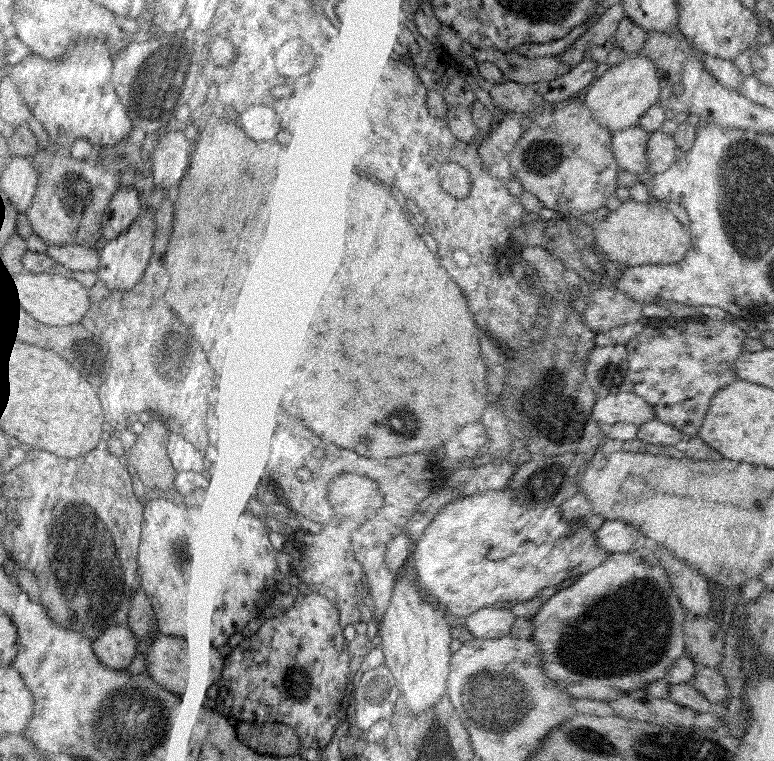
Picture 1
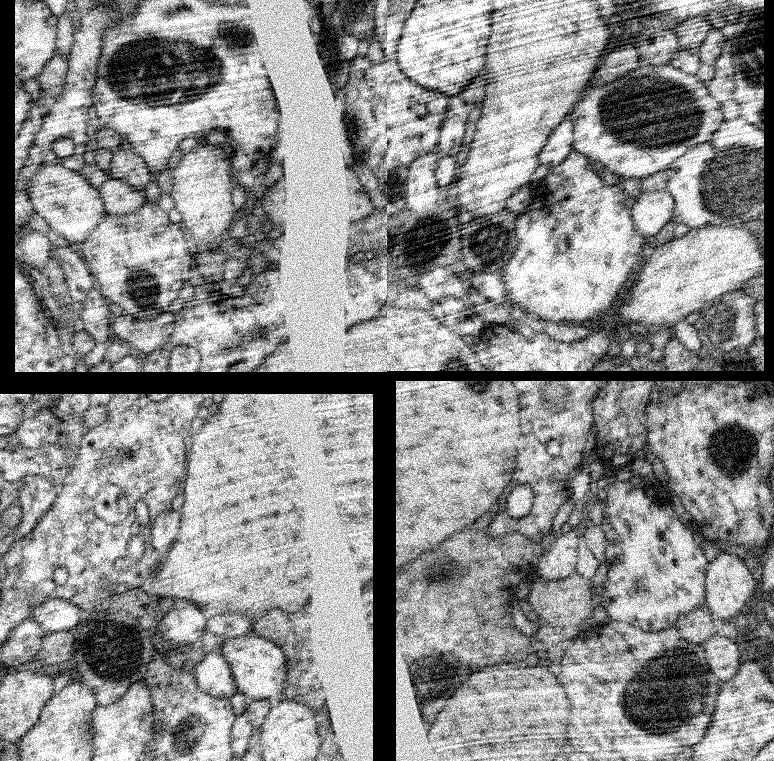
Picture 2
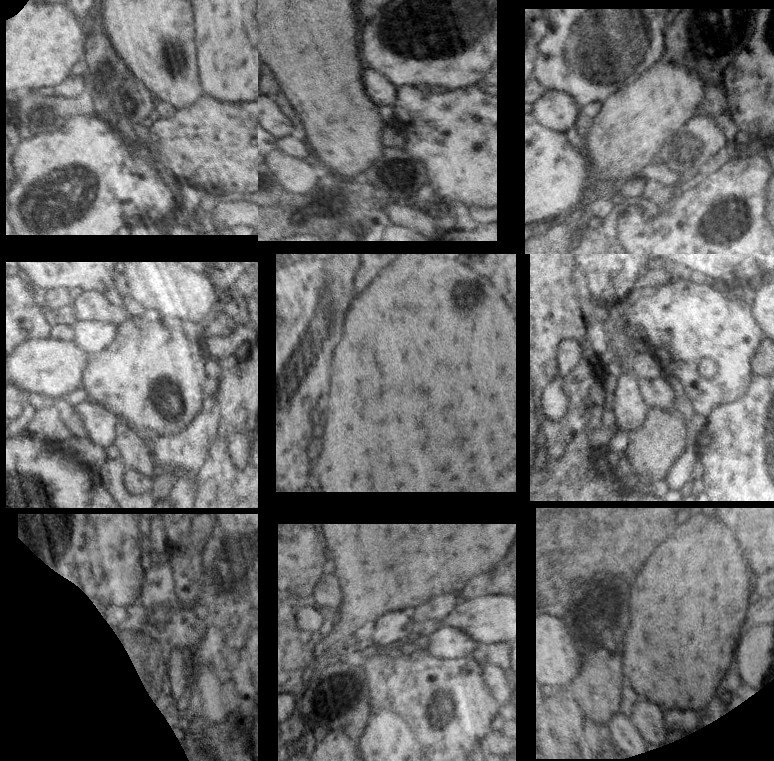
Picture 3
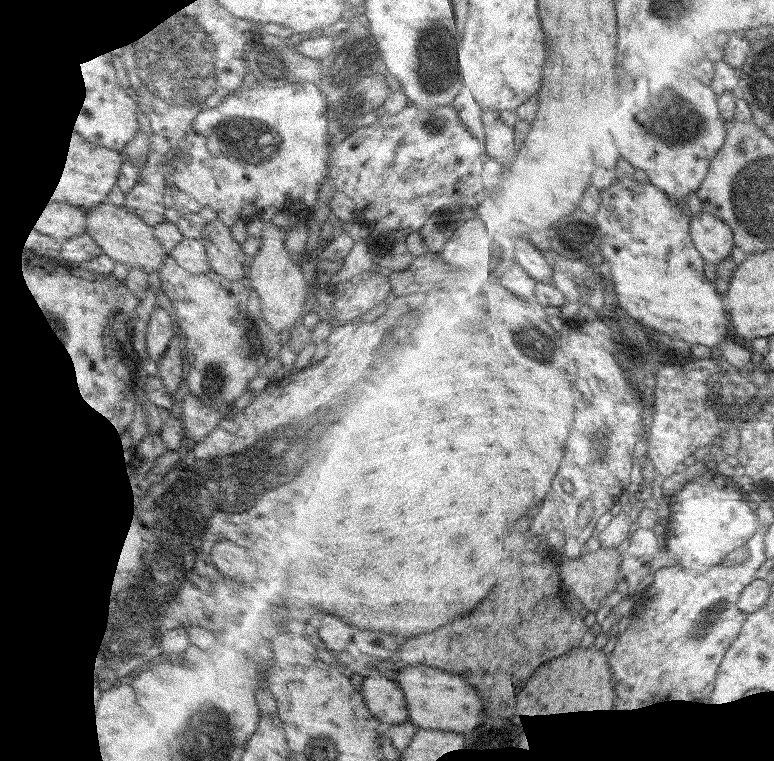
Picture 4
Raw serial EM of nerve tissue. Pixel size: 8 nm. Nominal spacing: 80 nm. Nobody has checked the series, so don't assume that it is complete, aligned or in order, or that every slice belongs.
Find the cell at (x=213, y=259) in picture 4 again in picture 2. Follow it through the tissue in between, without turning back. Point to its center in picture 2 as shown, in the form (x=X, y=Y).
(x=128, y=167)

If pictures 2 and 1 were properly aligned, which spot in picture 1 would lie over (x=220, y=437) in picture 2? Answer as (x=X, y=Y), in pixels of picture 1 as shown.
(x=393, y=229)

